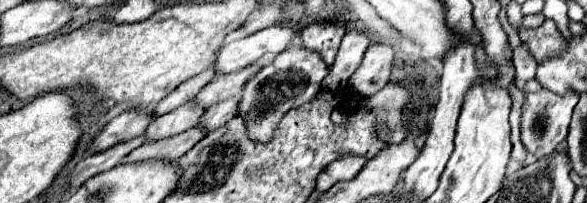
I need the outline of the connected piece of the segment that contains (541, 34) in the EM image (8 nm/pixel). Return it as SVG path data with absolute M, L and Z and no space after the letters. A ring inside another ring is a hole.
M546 18L544 24L540 24L538 28L522 28L520 40L522 40L522 44L528 46L530 54L534 56L534 60L538 64L542 64L544 60L548 60L568 48L566 38L560 34L554 20L550 20L550 18Z

